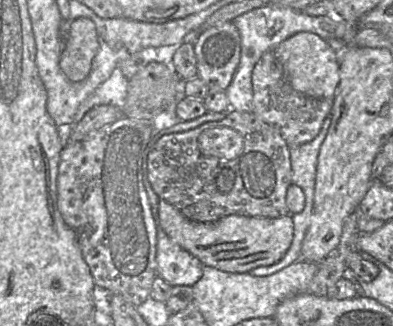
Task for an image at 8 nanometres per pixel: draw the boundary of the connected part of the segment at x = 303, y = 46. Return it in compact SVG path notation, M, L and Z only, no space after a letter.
M300 32L281 42L274 54L293 89L313 98L335 98L340 83L340 64L326 40L314 33Z

